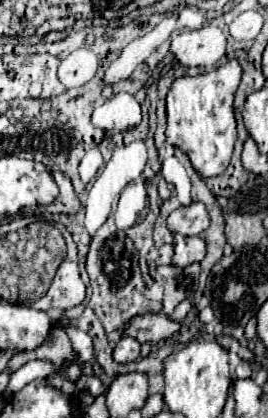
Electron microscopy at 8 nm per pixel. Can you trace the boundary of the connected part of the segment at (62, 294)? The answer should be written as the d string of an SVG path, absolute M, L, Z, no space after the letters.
M61 223L55 224L55 226L65 239L66 258L59 265L59 271L55 273L55 279L53 279L49 291L41 299L29 303L29 307L41 309L41 311L49 311L49 309L65 311L65 309L79 305L85 299L85 285L77 271L77 245L75 245L71 233Z

